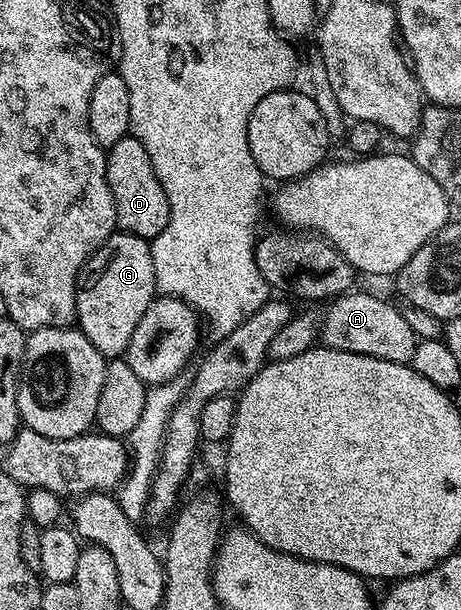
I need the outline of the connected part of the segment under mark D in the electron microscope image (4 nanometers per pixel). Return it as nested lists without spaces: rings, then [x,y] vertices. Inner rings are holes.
[[[132,135],[120,139],[106,153],[106,178],[112,191],[112,199],[116,203],[116,219],[118,229],[137,237],[153,239],[168,227],[170,208],[164,195],[164,187],[152,167],[152,159],[148,159],[148,151],[144,151],[144,143]]]

